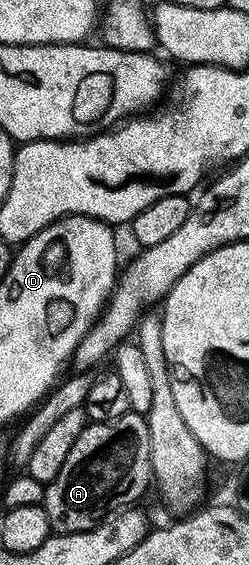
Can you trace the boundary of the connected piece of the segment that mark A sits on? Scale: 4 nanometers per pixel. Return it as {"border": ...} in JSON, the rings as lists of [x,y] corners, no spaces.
{"border":[[[129,410],[108,423],[86,422],[83,433],[79,433],[79,437],[75,437],[75,445],[71,445],[71,453],[67,453],[67,461],[63,461],[63,469],[59,469],[59,477],[45,484],[43,506],[50,532],[54,535],[66,535],[95,529],[104,519],[114,514],[119,505],[125,509],[132,508],[136,504],[133,502],[151,487],[152,479],[151,438],[146,416],[136,415]]]}

